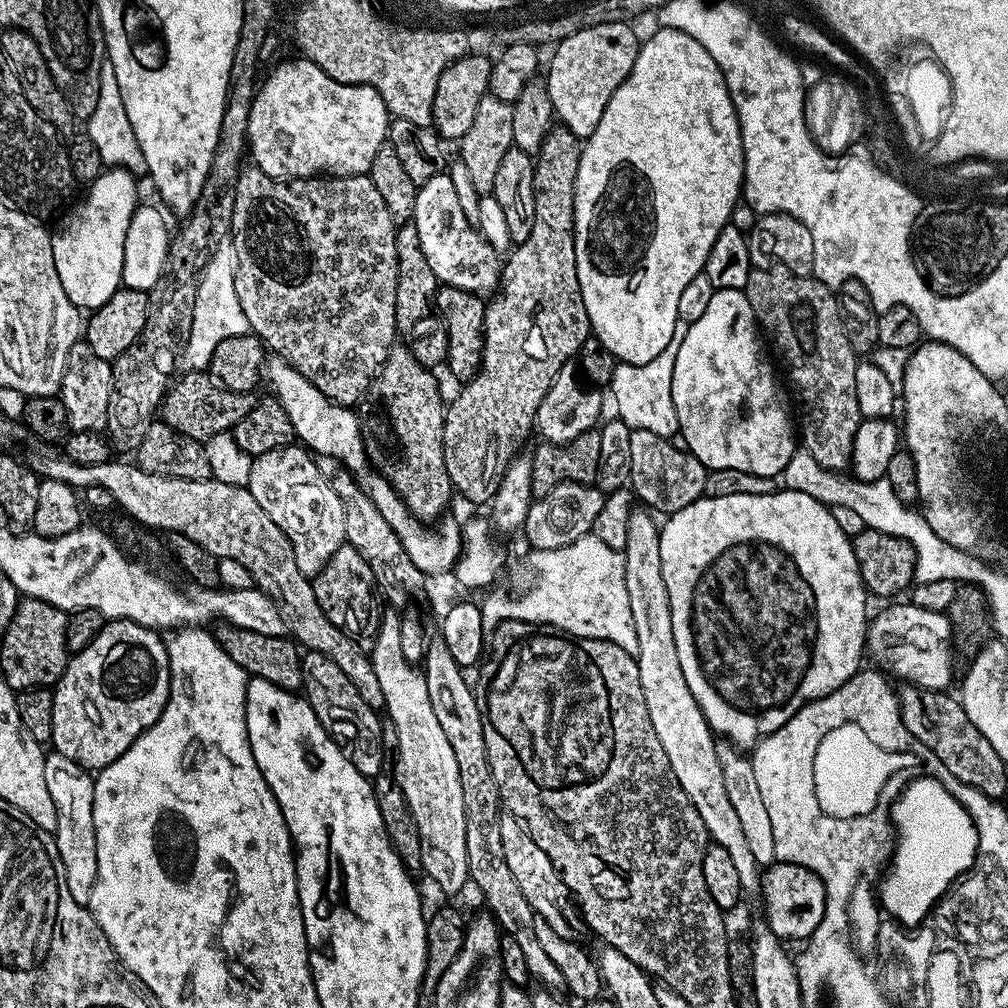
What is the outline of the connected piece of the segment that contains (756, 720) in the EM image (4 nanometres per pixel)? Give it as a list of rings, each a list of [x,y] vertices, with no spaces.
[[[793,488],[766,494],[703,495],[690,506],[671,513],[665,520],[668,521],[665,524],[663,521],[660,528],[662,582],[666,582],[666,594],[672,611],[674,642],[678,646],[678,666],[682,666],[682,678],[686,678],[686,686],[690,688],[690,694],[708,719],[713,733],[727,738],[741,750],[751,750],[762,737],[770,735],[774,730],[780,729],[787,720],[794,718],[794,714],[803,704],[809,704],[811,700],[838,690],[859,672],[866,650],[868,591],[860,580],[858,560],[854,558],[851,539],[842,534],[838,522],[834,522],[834,514],[829,505]]]

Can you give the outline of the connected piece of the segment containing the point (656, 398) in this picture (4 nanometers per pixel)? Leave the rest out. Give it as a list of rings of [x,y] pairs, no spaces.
[[[676,327],[674,335],[666,350],[654,358],[654,362],[645,364],[617,363],[614,378],[610,385],[612,396],[616,399],[615,415],[622,419],[633,430],[650,430],[650,434],[658,434],[665,438],[672,438],[679,433],[678,414],[674,410],[672,397],[672,375],[674,374],[674,358],[678,358],[678,346],[682,346],[684,328]]]

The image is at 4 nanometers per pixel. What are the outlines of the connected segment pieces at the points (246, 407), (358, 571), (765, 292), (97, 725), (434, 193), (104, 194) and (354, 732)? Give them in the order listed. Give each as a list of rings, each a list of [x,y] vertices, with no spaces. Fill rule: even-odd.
[[[189,369],[184,376],[177,377],[165,392],[161,401],[160,418],[165,424],[188,438],[204,443],[216,434],[229,432],[250,414],[250,410],[256,405],[257,395],[250,392],[230,391],[223,388],[209,373],[201,369]]]
[[[346,542],[338,550],[334,550],[334,554],[330,554],[326,566],[322,566],[320,573],[312,580],[314,598],[318,598],[318,606],[324,611],[326,618],[330,618],[330,622],[334,622],[338,630],[351,636],[353,642],[367,653],[371,653],[382,619],[382,607],[376,601],[376,587],[374,574],[370,566],[366,566],[366,558],[362,558],[362,554],[358,554],[358,550],[354,550],[354,546]]]
[[[753,268],[742,291],[754,310],[759,331],[776,351],[775,359],[784,363],[784,372],[792,387],[791,399],[794,401],[795,411],[801,412],[801,416],[798,416],[798,436],[802,441],[803,451],[814,454],[814,462],[818,462],[829,472],[843,473],[852,463],[854,434],[858,434],[862,417],[858,410],[858,394],[854,390],[858,353],[846,338],[837,293],[827,288],[815,275],[799,276],[785,268]]]
[[[109,619],[98,638],[69,659],[60,681],[52,688],[54,730],[51,747],[83,768],[104,768],[124,753],[146,729],[154,726],[154,722],[158,722],[169,694],[170,658],[165,637],[159,631],[135,624],[132,620]]]
[[[448,174],[435,176],[430,178],[430,182],[419,185],[414,223],[418,239],[422,241],[426,262],[430,262],[430,270],[434,270],[441,285],[477,294],[497,291],[502,271],[501,253],[495,252],[478,229],[467,222],[454,183]]]
[[[108,168],[97,180],[87,185],[84,200],[71,205],[72,213],[52,236],[54,270],[62,281],[66,298],[81,310],[95,310],[110,302],[112,292],[108,280],[116,280],[122,270],[122,254],[126,246],[126,230],[138,207],[137,177],[125,168]],[[88,308],[88,309],[87,309]]]
[[[305,651],[300,658],[302,666],[302,692],[314,710],[318,722],[332,735],[333,742],[350,758],[354,770],[369,778],[376,777],[382,770],[383,734],[377,709],[362,702],[362,694],[354,690],[354,682],[342,674],[342,670],[321,652]]]

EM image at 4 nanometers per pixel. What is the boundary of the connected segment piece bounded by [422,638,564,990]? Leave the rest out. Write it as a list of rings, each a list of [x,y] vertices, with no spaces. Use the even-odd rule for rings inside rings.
[[[439,638],[429,639],[426,644],[426,651],[424,653],[424,658],[422,661],[422,671],[424,673],[424,677],[426,678],[426,686],[430,690],[430,702],[434,706],[434,714],[438,714],[438,723],[442,725],[443,732],[446,733],[446,739],[450,741],[450,747],[454,750],[454,759],[458,762],[458,778],[462,778],[462,802],[464,803],[464,809],[466,810],[466,858],[468,859],[468,874],[471,880],[471,883],[474,885],[476,883],[476,888],[478,891],[484,895],[484,900],[488,903],[487,911],[491,913],[491,915],[495,916],[497,924],[500,925],[501,929],[507,935],[513,936],[515,940],[518,942],[518,946],[522,946],[522,954],[526,954],[526,966],[528,967],[529,973],[533,977],[536,976],[541,980],[543,987],[548,990],[556,990],[561,987],[564,983],[564,979],[562,978],[562,974],[558,970],[558,966],[554,966],[554,962],[550,962],[550,954],[546,954],[546,950],[544,949],[543,939],[538,935],[536,936],[536,932],[532,927],[535,924],[538,924],[538,917],[535,912],[532,911],[532,907],[530,906],[530,902],[526,902],[526,897],[522,895],[522,890],[518,890],[518,882],[514,882],[514,874],[510,874],[510,866],[506,866],[506,854],[502,854],[502,830],[500,829],[500,818],[502,815],[502,805],[500,802],[500,791],[498,790],[498,786],[494,782],[494,774],[490,770],[490,762],[486,758],[486,738],[482,734],[482,704],[478,699],[477,693],[474,691],[472,693],[472,688],[468,685],[468,680],[466,677],[465,669],[461,668],[459,664],[454,662],[454,658],[450,658],[450,650],[446,650],[446,642]]]

